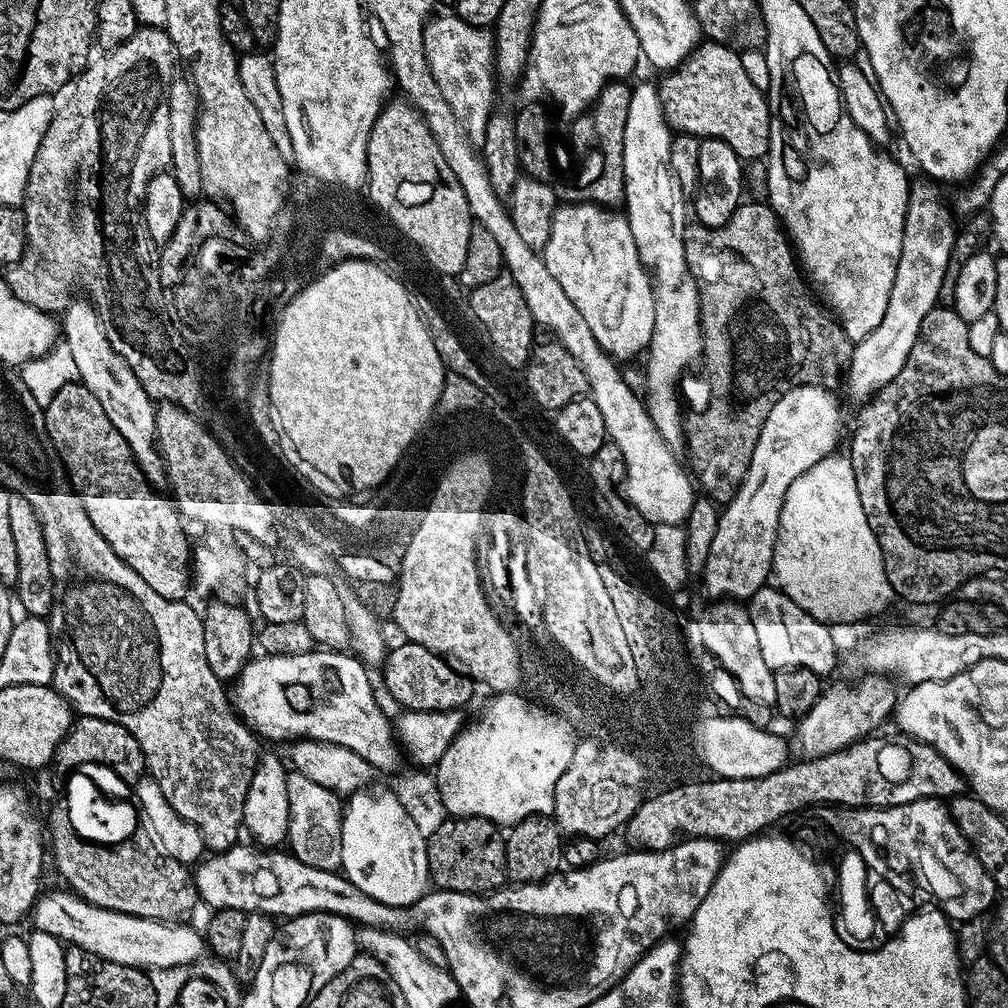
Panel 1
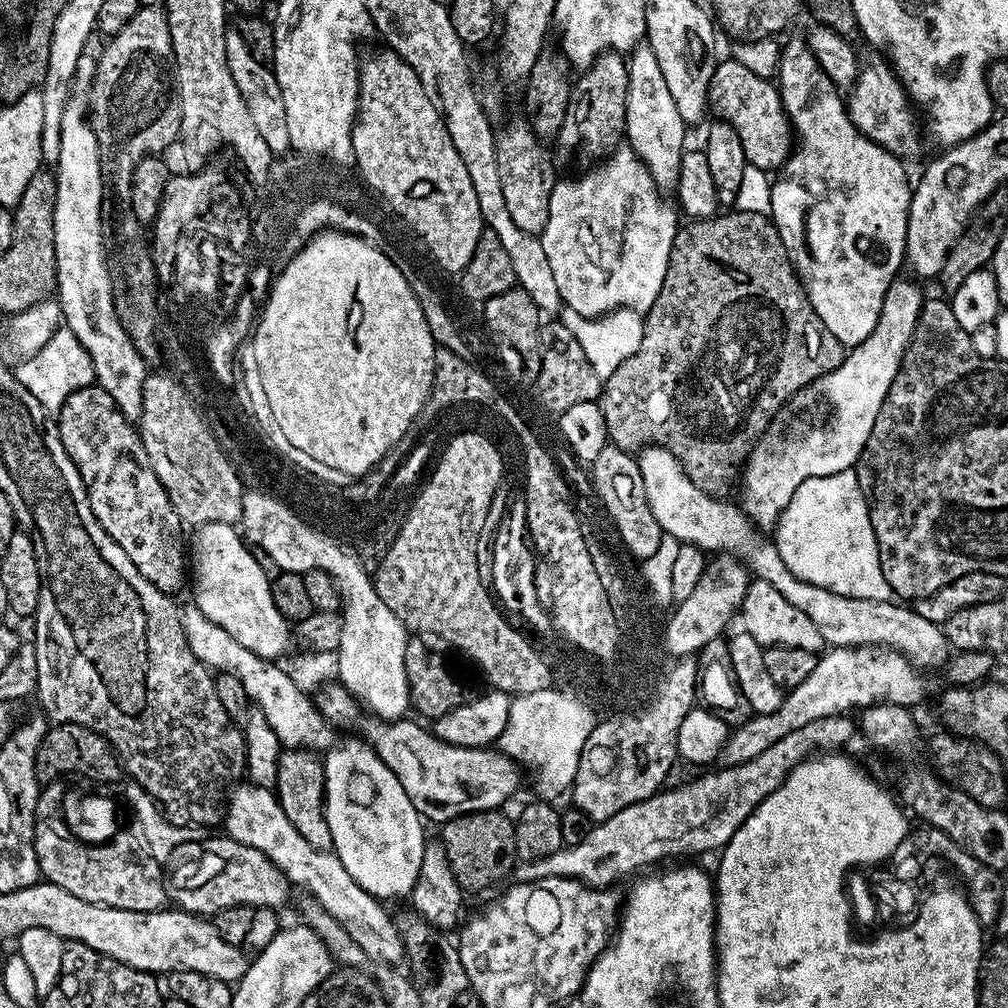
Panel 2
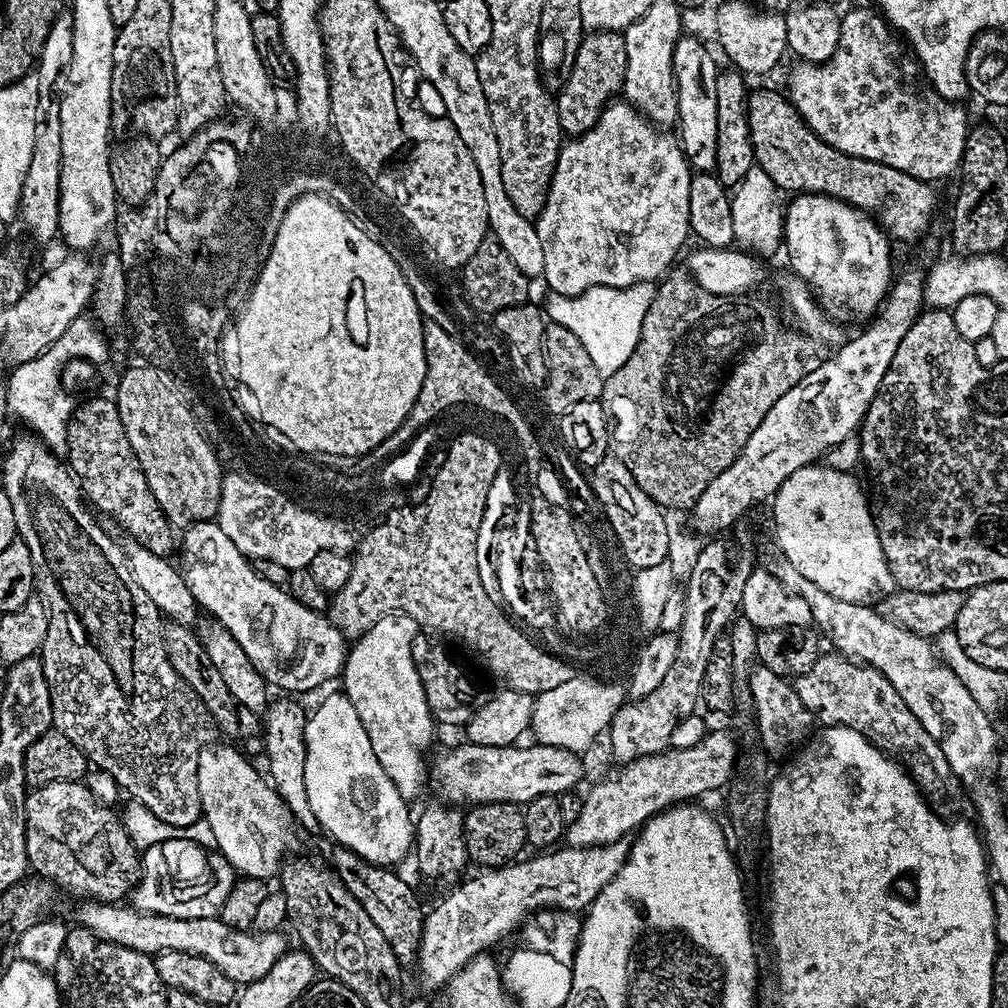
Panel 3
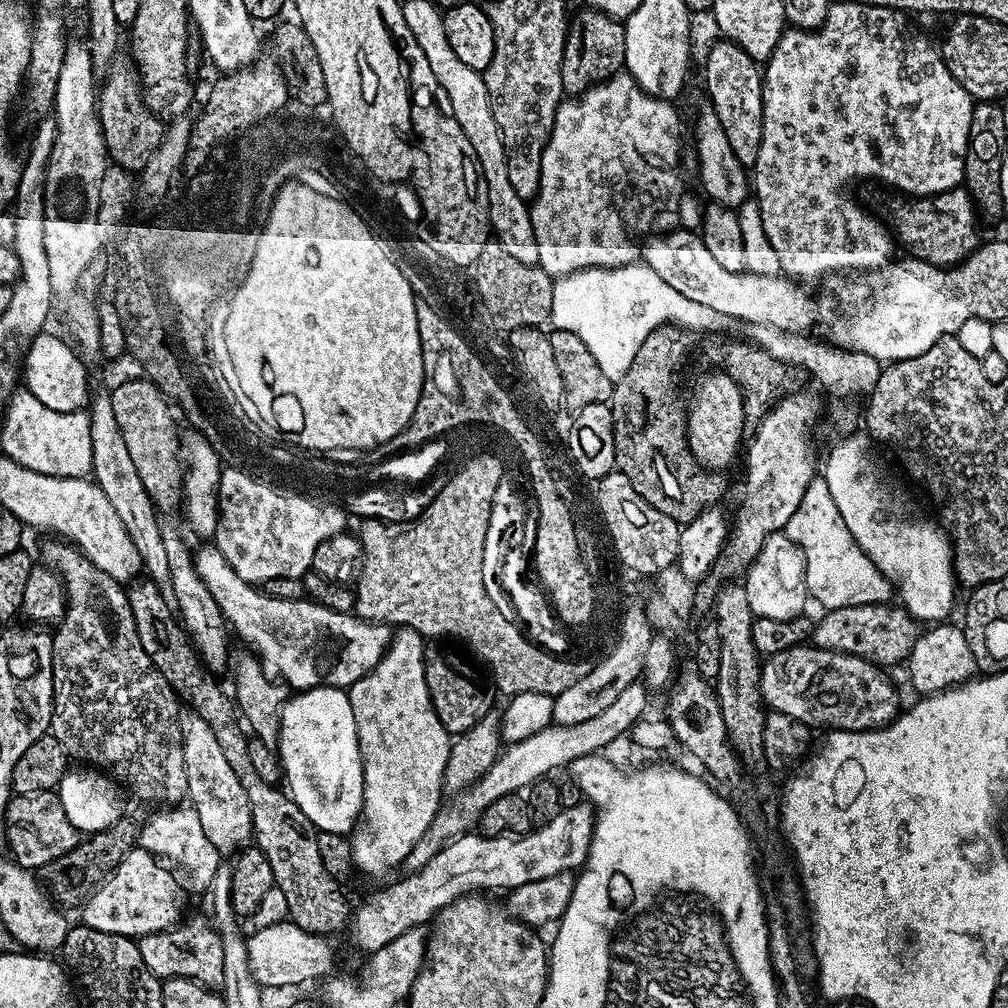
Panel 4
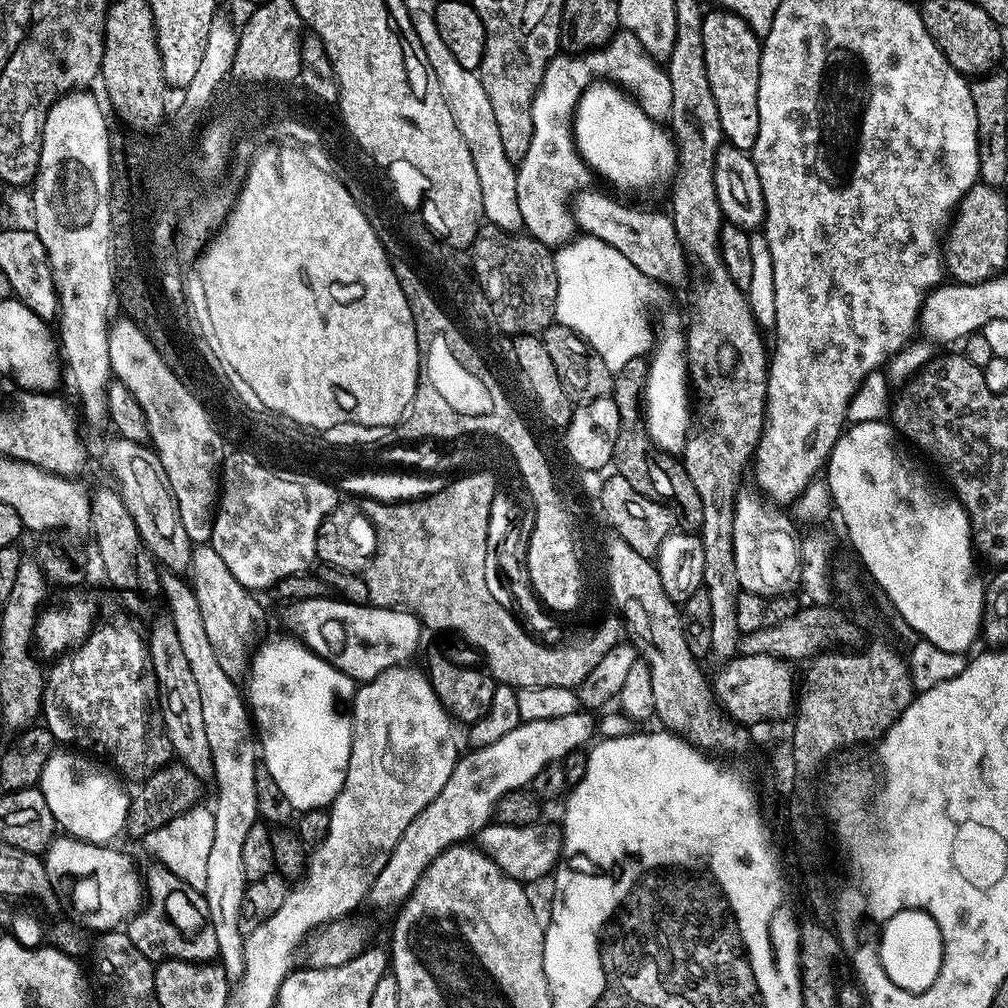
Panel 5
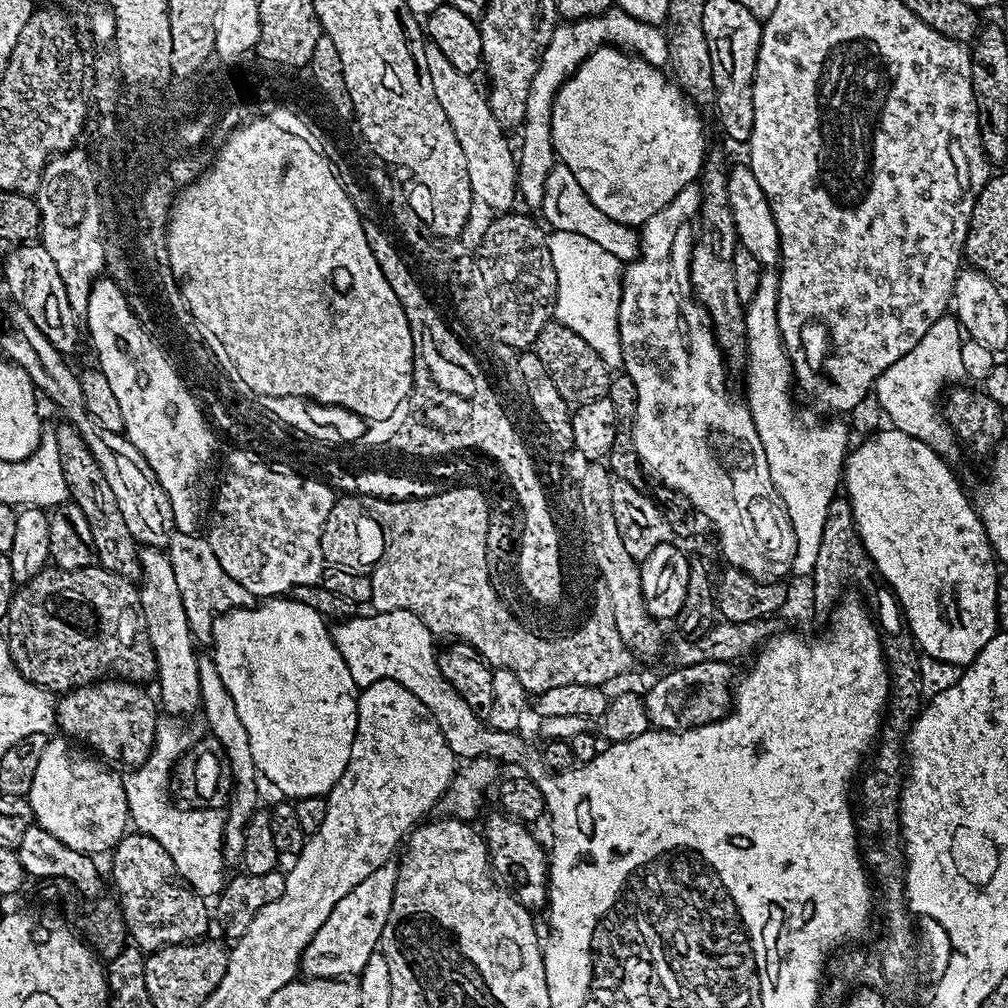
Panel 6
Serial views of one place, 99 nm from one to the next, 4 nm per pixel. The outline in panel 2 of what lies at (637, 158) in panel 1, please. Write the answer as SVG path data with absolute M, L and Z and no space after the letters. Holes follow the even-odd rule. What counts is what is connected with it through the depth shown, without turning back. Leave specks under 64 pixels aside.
M647 46L632 49L628 60L628 97L626 98L626 144L634 150L634 154L647 166L649 174L654 178L657 188L661 190L675 189L678 182L680 160L684 157L684 131L686 125L682 114L678 114L678 106L674 106L674 98L670 98L670 90L666 87L666 78L658 67L658 58L654 58L654 50Z

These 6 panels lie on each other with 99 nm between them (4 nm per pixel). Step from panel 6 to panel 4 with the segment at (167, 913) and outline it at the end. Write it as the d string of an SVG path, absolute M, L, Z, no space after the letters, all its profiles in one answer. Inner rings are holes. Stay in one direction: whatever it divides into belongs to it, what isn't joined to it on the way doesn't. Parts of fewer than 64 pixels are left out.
M196 916L185 924L180 922L163 932L141 936L138 943L142 962L146 962L148 969L160 977L161 981L173 980L177 976L190 978L213 990L223 985L226 962L222 959L222 937L210 923L209 917L207 920L204 916Z

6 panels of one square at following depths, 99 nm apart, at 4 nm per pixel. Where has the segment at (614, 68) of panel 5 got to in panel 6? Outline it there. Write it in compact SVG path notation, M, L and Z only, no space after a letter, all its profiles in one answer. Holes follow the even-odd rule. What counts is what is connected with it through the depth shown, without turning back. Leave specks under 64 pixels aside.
M615 6L603 12L601 16L588 16L585 20L557 23L540 59L538 74L534 74L534 82L530 82L530 98L526 98L526 114L522 125L524 145L518 148L518 196L534 210L541 207L544 184L547 182L548 172L554 165L552 102L556 98L556 92L587 56L609 46L644 60L647 64L664 66L668 63L668 43L663 31L657 25L646 24Z

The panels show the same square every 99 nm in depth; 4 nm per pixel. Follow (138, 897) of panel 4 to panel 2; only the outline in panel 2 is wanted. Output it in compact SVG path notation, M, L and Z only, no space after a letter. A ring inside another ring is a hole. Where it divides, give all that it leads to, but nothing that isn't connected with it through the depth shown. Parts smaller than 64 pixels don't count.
M227 834L205 842L196 865L189 870L188 876L181 878L180 884L185 892L180 896L179 907L193 914L215 914L230 906L280 910L287 902L290 891L282 870L278 870L278 866L274 866L274 862L266 858L262 850L246 846Z

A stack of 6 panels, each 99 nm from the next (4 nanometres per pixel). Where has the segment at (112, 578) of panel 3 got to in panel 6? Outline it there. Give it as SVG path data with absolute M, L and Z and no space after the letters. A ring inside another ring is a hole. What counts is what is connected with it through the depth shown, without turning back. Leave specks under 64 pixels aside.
M108 678L103 682L88 684L85 688L74 688L57 699L56 728L64 731L61 733L65 737L81 745L89 744L93 748L89 749L105 761L121 760L124 764L143 765L156 743L158 723L157 701L153 693L151 696L144 688L147 687L119 678Z

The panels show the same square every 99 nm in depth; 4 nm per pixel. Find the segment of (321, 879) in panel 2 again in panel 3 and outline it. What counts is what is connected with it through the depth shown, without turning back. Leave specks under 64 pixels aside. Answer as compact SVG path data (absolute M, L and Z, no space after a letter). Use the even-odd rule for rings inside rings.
M220 743L201 748L194 760L202 818L214 830L219 855L225 856L241 877L271 881L288 856L288 847L296 840L292 814L239 747L227 748Z

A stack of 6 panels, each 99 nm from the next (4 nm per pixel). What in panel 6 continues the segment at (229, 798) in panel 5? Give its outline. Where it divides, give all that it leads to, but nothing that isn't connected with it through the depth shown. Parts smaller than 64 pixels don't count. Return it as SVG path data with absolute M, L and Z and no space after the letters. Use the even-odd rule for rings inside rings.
M204 654L200 661L200 708L204 712L204 720L212 731L212 736L217 740L219 751L223 752L226 767L232 771L232 798L228 801L226 819L224 822L224 859L228 862L239 861L242 846L246 842L245 830L252 821L252 815L258 811L256 804L256 780L258 773L254 754L250 752L250 742L246 734L246 726L242 726L242 718L238 718L238 710L234 706L234 698L230 698L230 690L222 686L222 678L216 669L216 663L211 655Z

